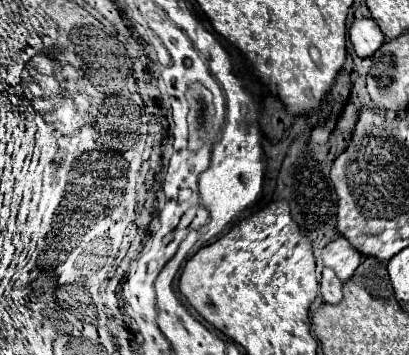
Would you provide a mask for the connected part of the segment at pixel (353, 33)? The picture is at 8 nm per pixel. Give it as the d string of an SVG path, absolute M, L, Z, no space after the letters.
M356 19L350 27L350 41L360 57L374 55L384 43L384 35L374 19Z

